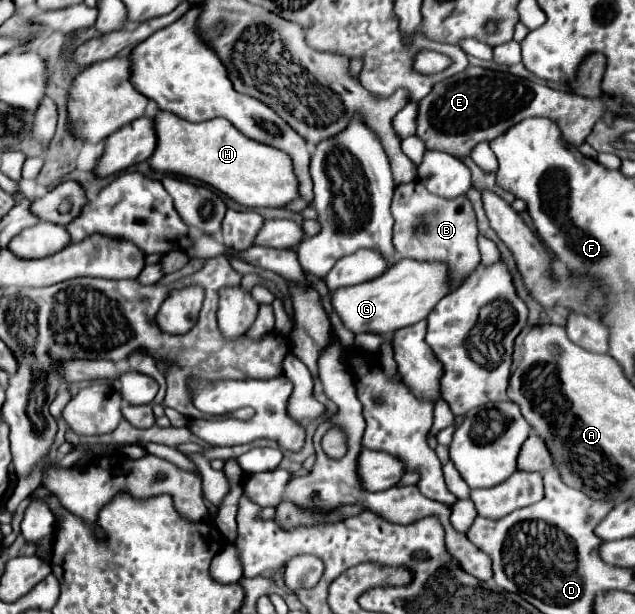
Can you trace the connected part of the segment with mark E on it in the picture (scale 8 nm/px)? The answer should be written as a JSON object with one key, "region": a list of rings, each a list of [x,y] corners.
{"region":[[[469,66],[465,72],[435,84],[431,94],[419,102],[417,136],[425,142],[427,148],[437,148],[451,156],[463,158],[479,142],[493,140],[497,134],[503,134],[519,120],[545,116],[561,128],[567,142],[581,146],[593,124],[607,112],[609,110],[601,104],[599,98],[583,98],[549,88],[545,84],[517,78],[509,72]]]}

